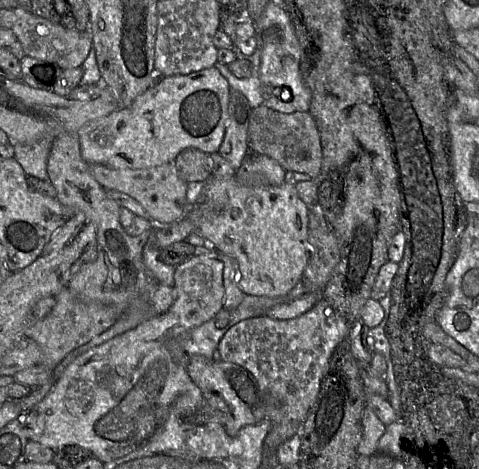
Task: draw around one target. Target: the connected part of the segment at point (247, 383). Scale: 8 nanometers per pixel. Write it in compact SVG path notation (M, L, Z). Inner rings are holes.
M194 355L188 359L186 371L193 383L201 390L205 402L225 414L224 428L229 436L236 436L244 426L266 420L262 394L257 381L243 367L219 358L206 359Z

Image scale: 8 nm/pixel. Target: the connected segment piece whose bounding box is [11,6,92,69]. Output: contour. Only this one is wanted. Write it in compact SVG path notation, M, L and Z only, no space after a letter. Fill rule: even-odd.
M23 7L13 9L15 22L11 30L19 40L26 56L57 64L61 69L80 67L92 46L92 35L88 30L78 31L30 13Z

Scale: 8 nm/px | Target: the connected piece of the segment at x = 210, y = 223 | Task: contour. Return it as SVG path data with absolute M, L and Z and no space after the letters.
M211 177L205 182L203 197L199 204L201 203L223 205L223 209L216 217L206 220L197 227L197 232L211 242L218 252L232 257L237 262L238 286L245 295L284 296L303 278L311 256L308 242L310 209L299 198L295 184L284 181L278 186L247 186L240 184L235 177Z

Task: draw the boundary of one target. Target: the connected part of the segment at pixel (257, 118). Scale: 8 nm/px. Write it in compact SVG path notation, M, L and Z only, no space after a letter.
M265 106L251 111L247 133L250 152L268 156L277 161L285 171L300 172L312 179L319 176L322 166L322 146L314 117L309 111L281 113Z

